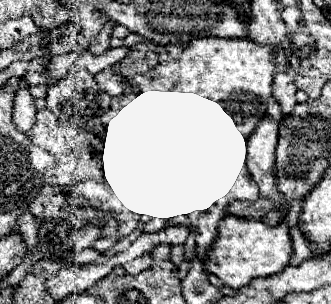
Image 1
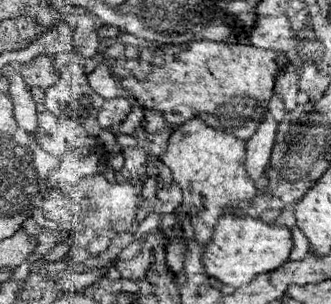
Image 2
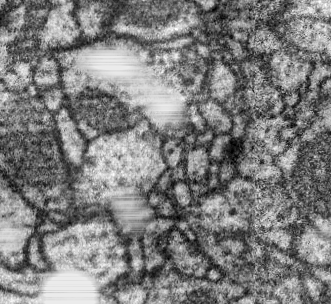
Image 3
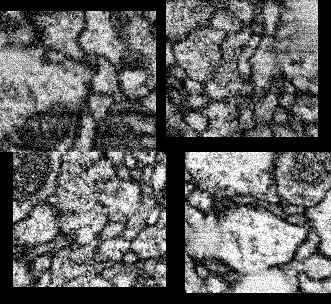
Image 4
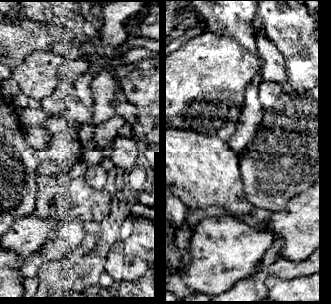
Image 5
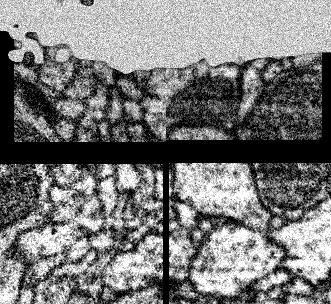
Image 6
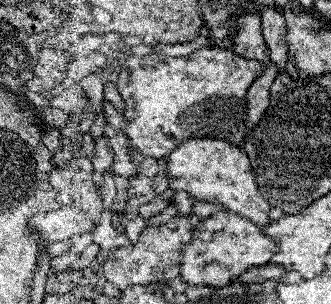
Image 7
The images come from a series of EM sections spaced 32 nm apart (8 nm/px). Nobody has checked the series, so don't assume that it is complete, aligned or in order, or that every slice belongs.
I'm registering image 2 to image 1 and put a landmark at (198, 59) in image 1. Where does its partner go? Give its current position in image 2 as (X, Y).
(198, 62)

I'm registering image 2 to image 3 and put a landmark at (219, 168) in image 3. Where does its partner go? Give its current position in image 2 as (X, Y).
(112, 164)

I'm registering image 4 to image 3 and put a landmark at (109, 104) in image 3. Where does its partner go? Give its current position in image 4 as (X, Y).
(42, 120)

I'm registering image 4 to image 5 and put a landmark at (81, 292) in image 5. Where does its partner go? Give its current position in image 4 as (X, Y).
(102, 275)

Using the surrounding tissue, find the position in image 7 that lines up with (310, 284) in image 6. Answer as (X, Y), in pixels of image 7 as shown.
(304, 276)

